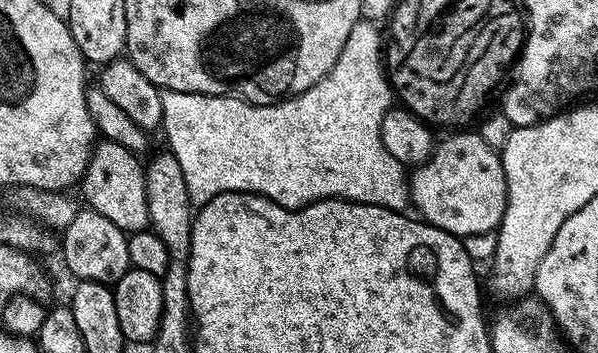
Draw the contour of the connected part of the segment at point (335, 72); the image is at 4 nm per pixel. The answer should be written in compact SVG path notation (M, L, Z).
M361 18L349 30L349 38L345 38L345 46L337 58L337 62L309 90L305 90L300 96L292 96L286 100L272 102L270 104L251 104L248 100L241 100L237 96L206 96L196 92L163 92L163 122L161 132L167 135L166 147L181 162L181 170L185 178L185 190L189 190L189 198L192 205L202 206L214 198L226 192L252 192L258 196L269 198L286 208L301 209L307 204L313 204L317 200L352 200L358 204L376 204L382 208L389 208L392 212L403 212L409 204L409 180L405 175L404 165L400 164L389 150L381 142L381 122L385 118L387 109L393 104L393 89L389 83L389 77L385 71L385 44L379 41L379 32L372 21Z

